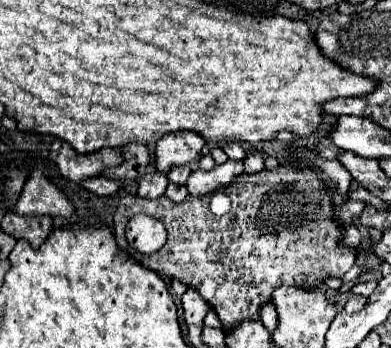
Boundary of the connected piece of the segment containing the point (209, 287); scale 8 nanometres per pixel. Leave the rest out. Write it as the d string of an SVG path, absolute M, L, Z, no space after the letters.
M284 162L278 168L262 170L258 174L240 174L232 186L222 188L224 194L232 200L232 210L224 216L214 216L208 210L208 202L212 194L194 198L186 196L184 202L174 204L166 198L146 200L138 194L130 194L120 200L118 212L114 216L114 236L118 238L120 248L128 248L124 238L124 222L128 222L134 214L144 212L164 222L168 230L168 242L162 250L152 256L138 254L136 262L142 266L158 272L160 276L176 278L186 286L192 286L200 292L200 296L220 314L220 322L226 330L238 326L242 320L260 320L258 312L262 302L270 302L272 290L286 284L286 286L310 286L323 283L328 276L343 276L356 261L356 250L342 244L344 226L340 220L334 218L332 210L332 194L330 188L322 182L314 168L302 166L300 162Z

